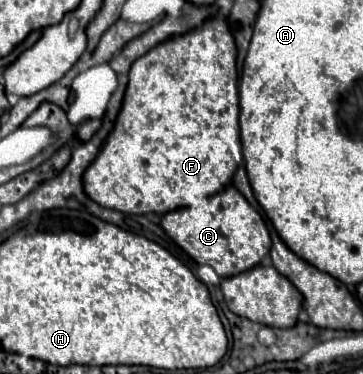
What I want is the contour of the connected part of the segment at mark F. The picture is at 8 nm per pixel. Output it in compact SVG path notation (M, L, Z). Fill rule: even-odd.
M209 18L199 28L191 30L191 32L185 32L185 34L177 34L177 38L169 38L169 42L161 42L161 46L155 46L153 50L149 50L149 54L143 54L141 58L137 58L137 62L133 62L133 66L129 70L129 84L127 84L127 90L125 90L125 96L123 96L123 106L121 106L121 112L119 112L119 116L115 120L115 126L109 132L107 140L103 142L97 158L83 172L83 190L85 190L85 194L93 202L97 202L99 206L119 210L119 212L125 212L125 214L149 214L149 212L165 214L169 210L189 206L197 198L213 196L215 192L229 186L237 166L243 162L241 142L239 142L239 94L237 94L237 82L239 82L239 76L237 76L237 46L235 46L235 38L231 34L227 18Z

